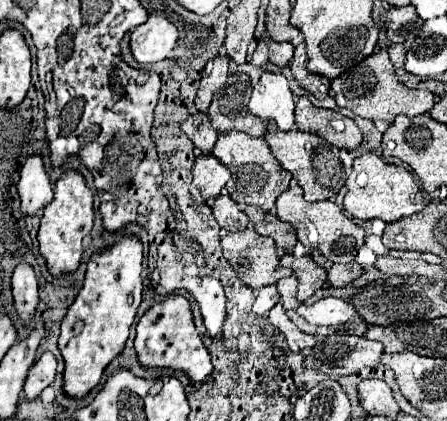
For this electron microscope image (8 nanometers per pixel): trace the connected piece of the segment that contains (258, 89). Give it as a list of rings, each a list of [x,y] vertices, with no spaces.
[[[265,70],[253,86],[249,110],[261,120],[275,120],[281,130],[295,128],[295,98],[287,78],[281,72]]]

